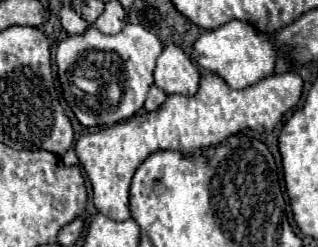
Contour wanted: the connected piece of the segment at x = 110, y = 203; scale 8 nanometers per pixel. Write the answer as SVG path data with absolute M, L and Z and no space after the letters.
M294 71L284 75L270 75L258 83L234 91L226 81L214 73L206 73L200 81L200 89L194 97L168 95L166 101L152 113L134 115L122 123L106 129L82 135L76 141L76 155L84 167L92 191L94 205L100 213L114 221L130 219L128 209L128 189L130 181L140 167L140 163L156 151L172 149L180 151L184 157L194 157L210 145L222 143L226 137L236 135L242 129L252 129L260 133L270 133L286 111L294 109L302 95L302 77Z

